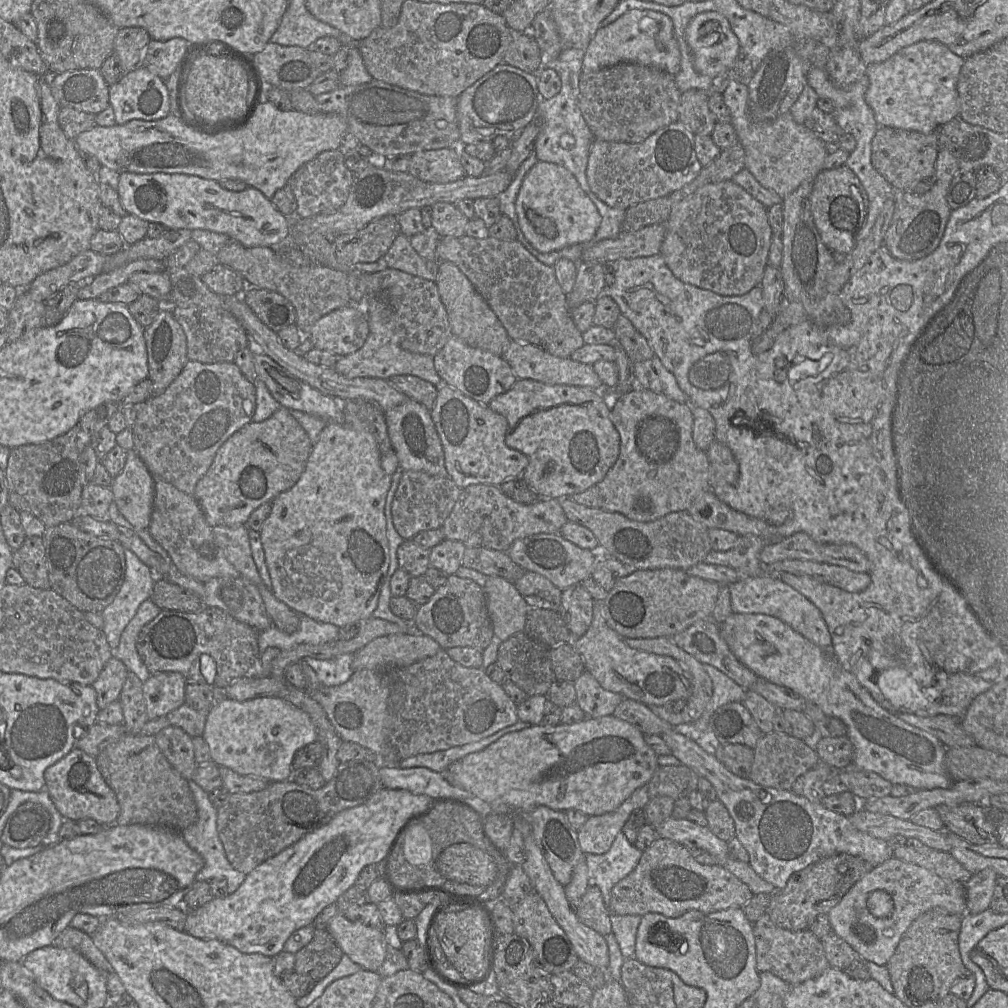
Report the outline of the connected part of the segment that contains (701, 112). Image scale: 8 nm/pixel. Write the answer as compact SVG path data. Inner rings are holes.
M690 89L681 95L678 121L695 135L711 136L717 123L708 99L708 93L698 89Z

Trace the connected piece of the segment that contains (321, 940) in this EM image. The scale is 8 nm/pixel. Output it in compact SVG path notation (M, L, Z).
M326 928L314 930L312 940L295 953L294 971L298 974L309 975L316 982L326 977L340 962L343 951Z

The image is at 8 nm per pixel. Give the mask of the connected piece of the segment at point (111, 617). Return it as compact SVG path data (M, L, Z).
M125 549L126 571L122 586L114 600L101 612L110 648L116 649L121 634L136 614L140 604L152 594L156 574L131 550Z

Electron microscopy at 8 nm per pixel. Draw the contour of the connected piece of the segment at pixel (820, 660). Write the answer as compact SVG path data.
M733 612L719 628L731 652L758 677L793 690L816 704L826 716L844 722L846 736L854 747L855 769L875 772L893 785L909 785L917 790L948 788L954 783L945 768L947 748L938 738L883 708L831 653L780 619L767 614Z

